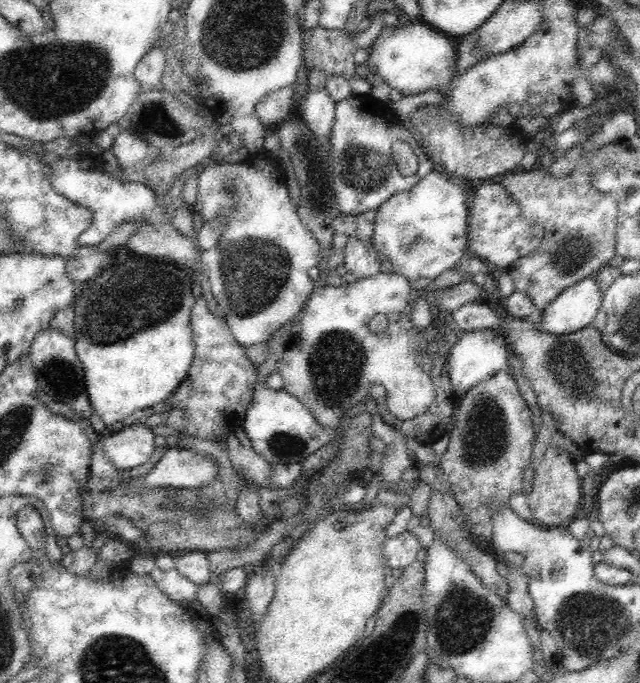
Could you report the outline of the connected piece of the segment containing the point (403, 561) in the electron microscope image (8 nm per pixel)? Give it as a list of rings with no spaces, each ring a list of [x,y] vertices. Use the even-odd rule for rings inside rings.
[[[404,531],[396,536],[387,537],[383,548],[384,559],[390,568],[406,568],[416,560],[420,542],[413,531]]]

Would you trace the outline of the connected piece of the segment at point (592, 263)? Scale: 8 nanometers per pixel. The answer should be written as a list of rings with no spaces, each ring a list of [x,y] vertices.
[[[548,168],[519,169],[513,173],[504,173],[500,184],[518,201],[521,213],[530,222],[544,227],[540,244],[528,256],[514,260],[506,269],[514,281],[515,290],[525,292],[541,311],[563,290],[583,278],[595,276],[596,270],[603,270],[615,257],[618,197],[596,191],[590,175],[579,170],[571,170],[566,176],[554,176]]]

